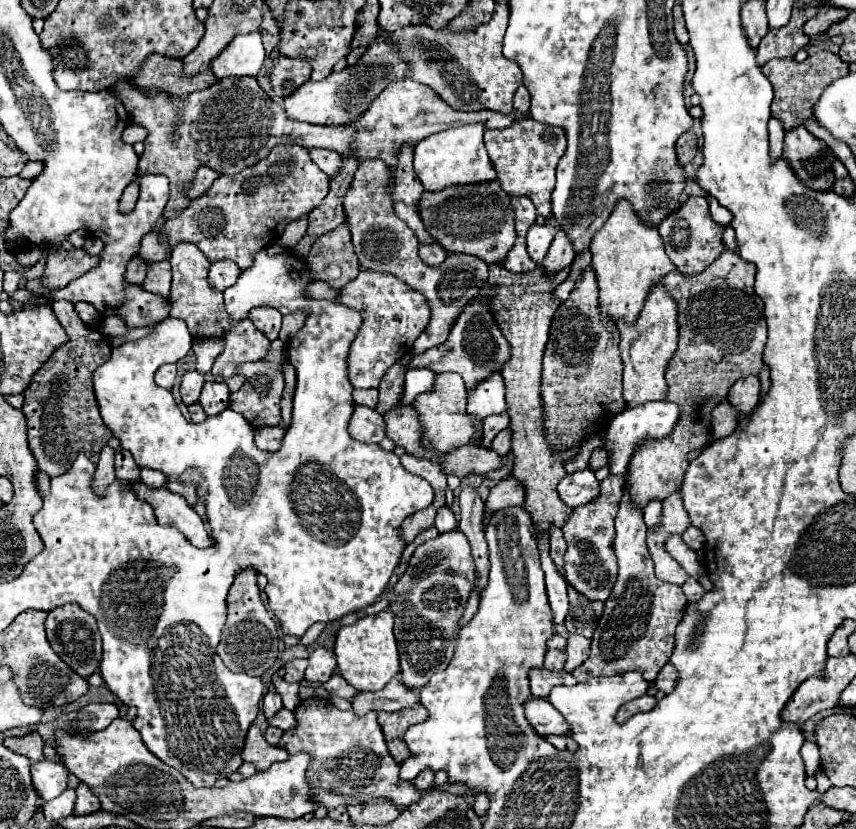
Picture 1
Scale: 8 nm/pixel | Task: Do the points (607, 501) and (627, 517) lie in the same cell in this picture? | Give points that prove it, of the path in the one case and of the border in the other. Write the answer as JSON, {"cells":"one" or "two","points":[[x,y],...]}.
{"cells":"two","points":[[609,595],[615,586],[618,575],[618,559],[614,552],[614,540],[616,537],[614,522],[619,512],[625,483]]}

